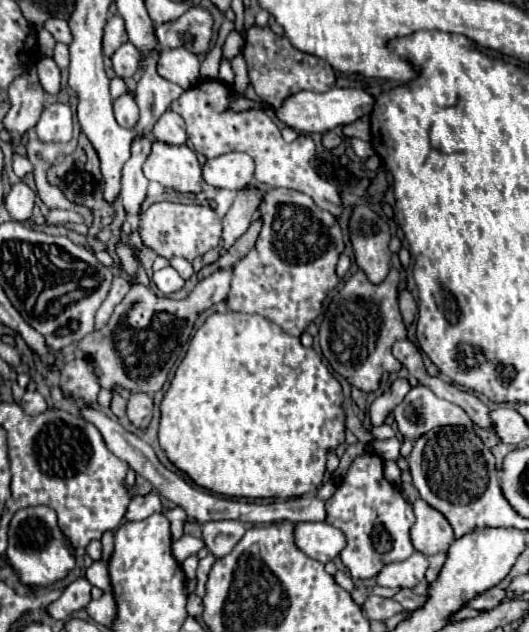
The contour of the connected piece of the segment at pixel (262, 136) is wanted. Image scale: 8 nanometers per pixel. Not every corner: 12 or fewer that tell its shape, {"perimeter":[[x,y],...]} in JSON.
{"perimeter":[[202,79],[170,105],[206,159],[244,151],[266,187],[302,191],[340,215],[310,163],[312,137],[286,143],[266,111],[234,111]]}

